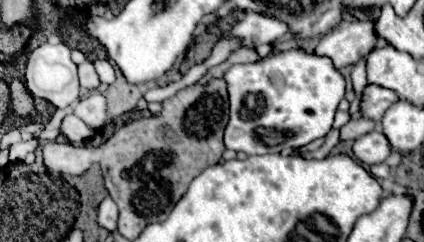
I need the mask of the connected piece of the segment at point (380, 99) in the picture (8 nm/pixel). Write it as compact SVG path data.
M368 83L362 91L362 101L360 101L360 113L366 119L380 121L382 115L390 105L398 101L398 95L394 91L388 91L386 87L380 87L376 83Z

